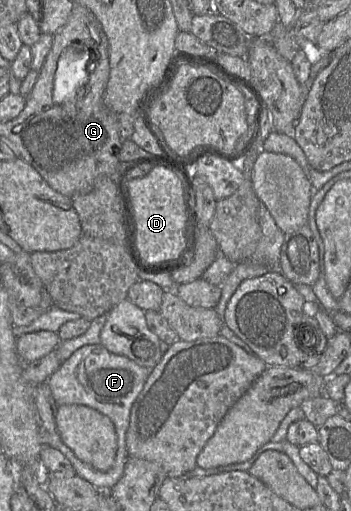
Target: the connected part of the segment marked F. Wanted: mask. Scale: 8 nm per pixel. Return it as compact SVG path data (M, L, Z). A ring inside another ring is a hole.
M98 343L77 349L47 379L57 406L87 406L108 417L113 423L117 435L117 453L115 462L108 471L102 472L92 468L79 460L64 443L60 446L63 454L81 475L97 485L107 486L107 490L110 490L124 473L128 460L126 431L129 426L130 410L151 371L152 368L137 365L124 356L111 353Z

